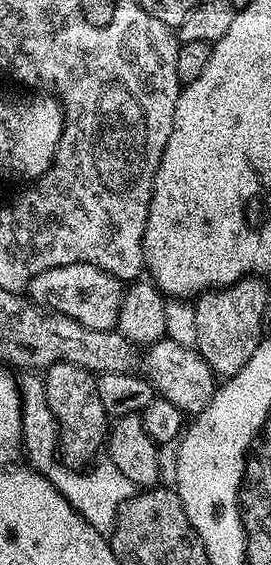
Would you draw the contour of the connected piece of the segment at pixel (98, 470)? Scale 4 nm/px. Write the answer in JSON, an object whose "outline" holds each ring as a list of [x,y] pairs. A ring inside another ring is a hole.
{"outline":[[[35,372],[24,373],[22,377],[18,379],[18,384],[23,395],[22,449],[25,451],[26,461],[32,470],[38,470],[52,482],[61,492],[61,496],[65,496],[68,504],[93,528],[101,532],[110,531],[115,525],[117,508],[137,492],[137,487],[131,483],[129,476],[121,476],[119,469],[109,460],[103,460],[103,463],[100,461],[90,468],[75,469],[64,466],[57,457],[59,427],[55,425],[55,417],[53,412],[49,412],[49,404],[45,400],[43,378]]]}

